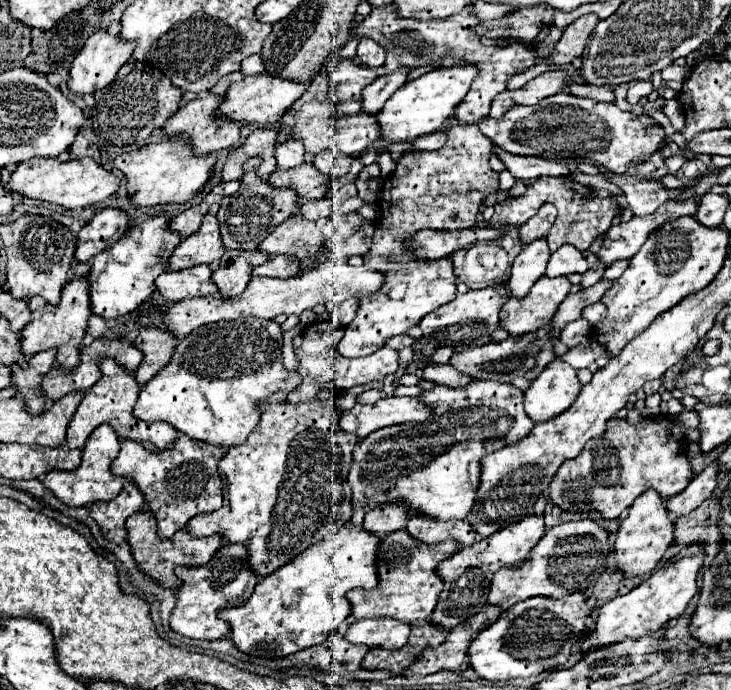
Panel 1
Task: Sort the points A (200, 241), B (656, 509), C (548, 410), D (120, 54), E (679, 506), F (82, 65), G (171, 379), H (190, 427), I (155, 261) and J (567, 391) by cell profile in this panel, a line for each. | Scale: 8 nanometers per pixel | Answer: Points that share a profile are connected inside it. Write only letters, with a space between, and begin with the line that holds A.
A
B
C J
D F
E
G H
I

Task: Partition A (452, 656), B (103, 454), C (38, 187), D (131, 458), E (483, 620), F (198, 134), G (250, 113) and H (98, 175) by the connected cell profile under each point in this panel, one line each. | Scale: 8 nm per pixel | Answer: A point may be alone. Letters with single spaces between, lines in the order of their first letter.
A E
B
C H
D
F
G

